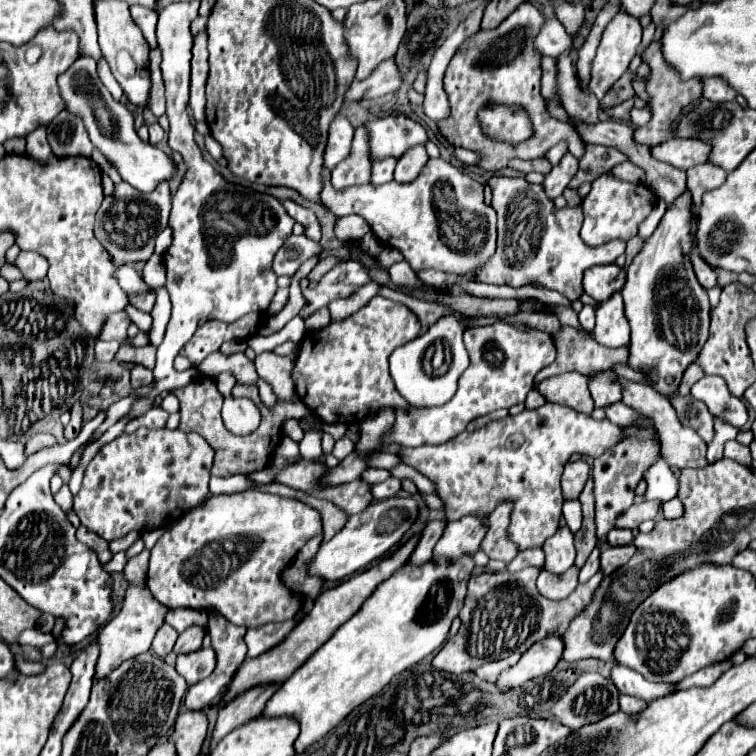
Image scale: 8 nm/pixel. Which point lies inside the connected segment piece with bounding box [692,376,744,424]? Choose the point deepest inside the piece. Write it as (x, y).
(712, 390)

